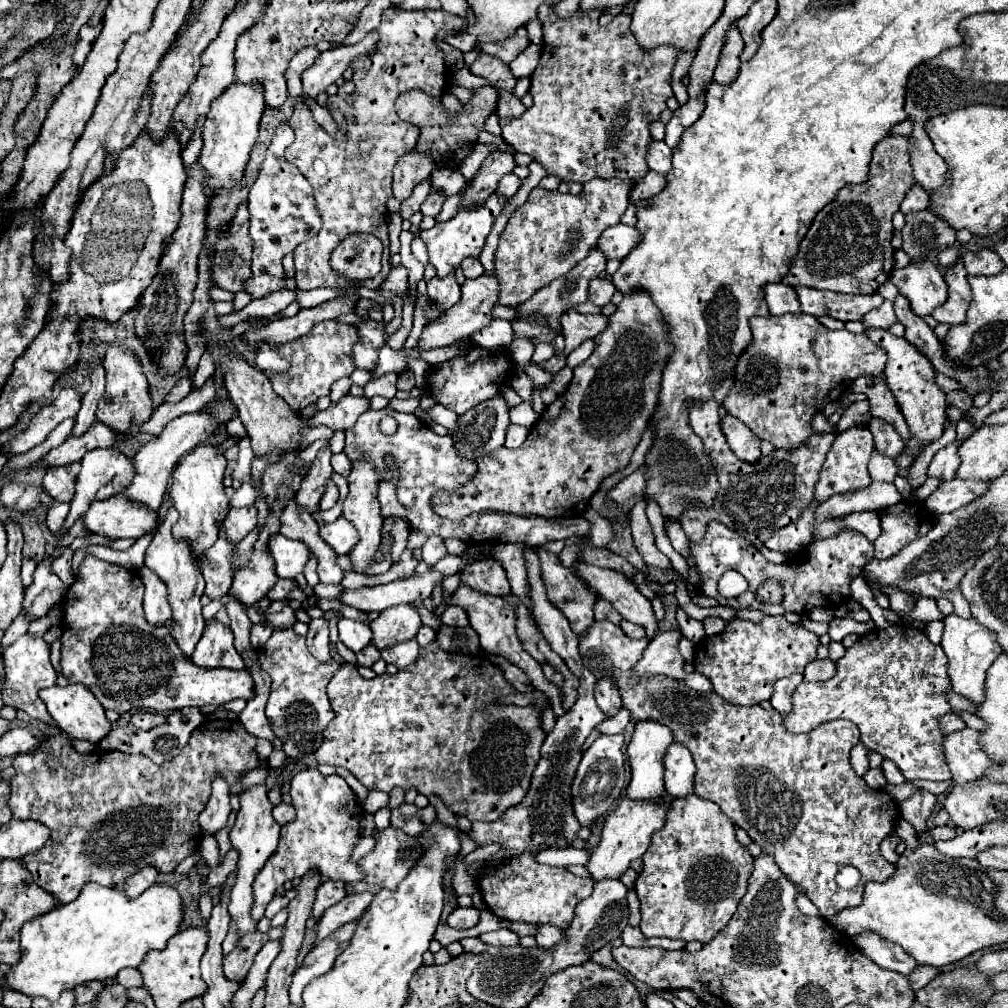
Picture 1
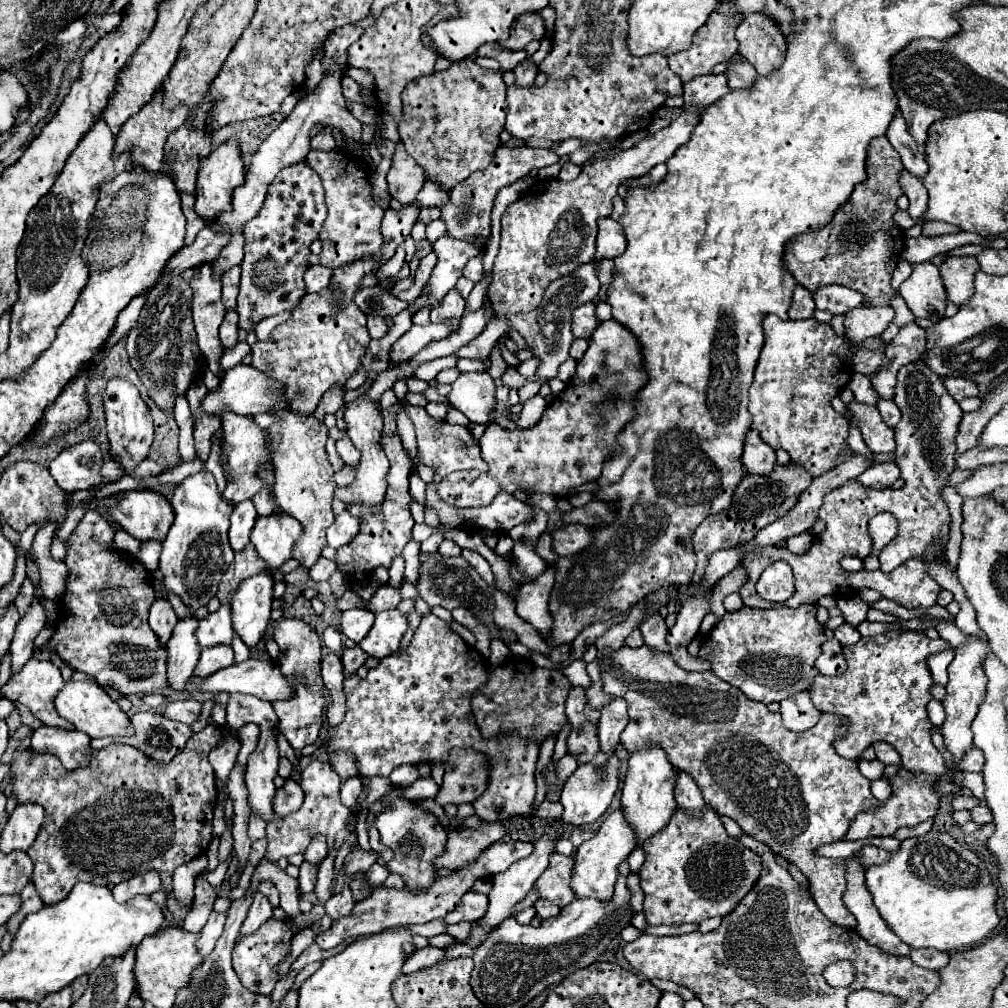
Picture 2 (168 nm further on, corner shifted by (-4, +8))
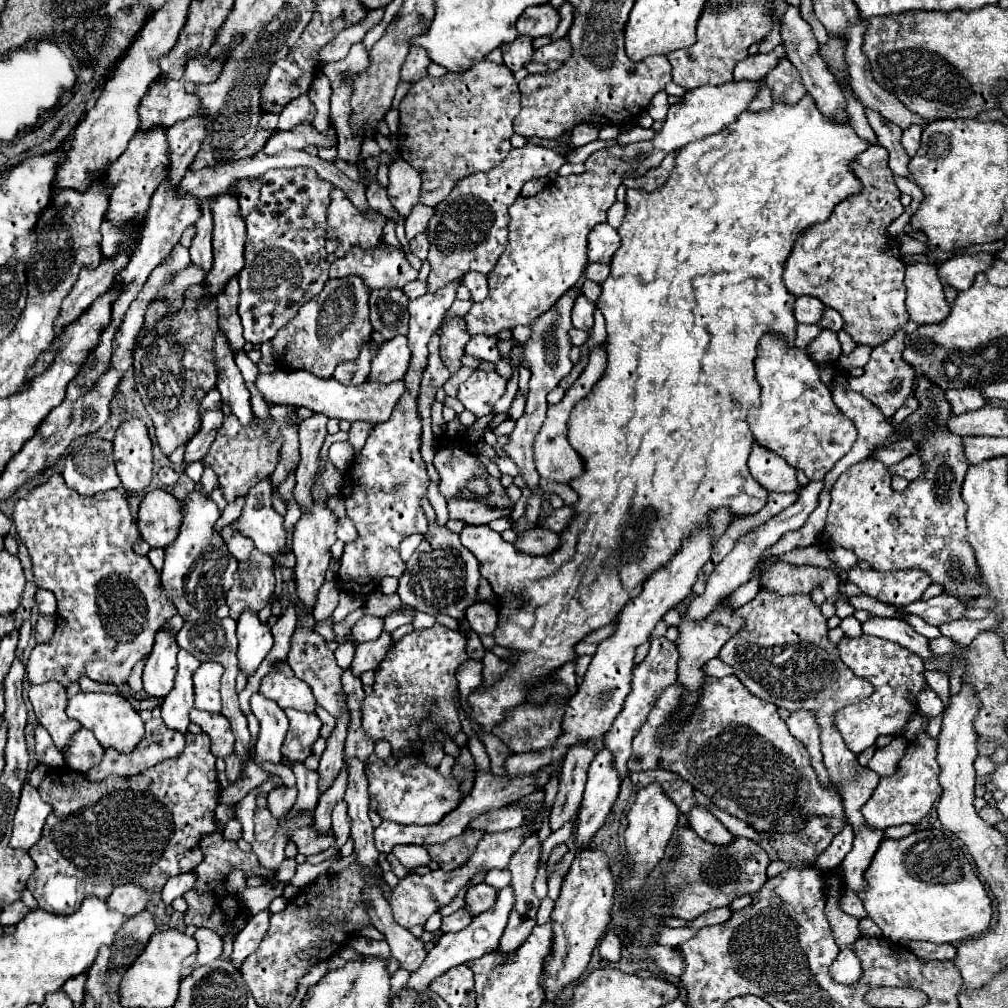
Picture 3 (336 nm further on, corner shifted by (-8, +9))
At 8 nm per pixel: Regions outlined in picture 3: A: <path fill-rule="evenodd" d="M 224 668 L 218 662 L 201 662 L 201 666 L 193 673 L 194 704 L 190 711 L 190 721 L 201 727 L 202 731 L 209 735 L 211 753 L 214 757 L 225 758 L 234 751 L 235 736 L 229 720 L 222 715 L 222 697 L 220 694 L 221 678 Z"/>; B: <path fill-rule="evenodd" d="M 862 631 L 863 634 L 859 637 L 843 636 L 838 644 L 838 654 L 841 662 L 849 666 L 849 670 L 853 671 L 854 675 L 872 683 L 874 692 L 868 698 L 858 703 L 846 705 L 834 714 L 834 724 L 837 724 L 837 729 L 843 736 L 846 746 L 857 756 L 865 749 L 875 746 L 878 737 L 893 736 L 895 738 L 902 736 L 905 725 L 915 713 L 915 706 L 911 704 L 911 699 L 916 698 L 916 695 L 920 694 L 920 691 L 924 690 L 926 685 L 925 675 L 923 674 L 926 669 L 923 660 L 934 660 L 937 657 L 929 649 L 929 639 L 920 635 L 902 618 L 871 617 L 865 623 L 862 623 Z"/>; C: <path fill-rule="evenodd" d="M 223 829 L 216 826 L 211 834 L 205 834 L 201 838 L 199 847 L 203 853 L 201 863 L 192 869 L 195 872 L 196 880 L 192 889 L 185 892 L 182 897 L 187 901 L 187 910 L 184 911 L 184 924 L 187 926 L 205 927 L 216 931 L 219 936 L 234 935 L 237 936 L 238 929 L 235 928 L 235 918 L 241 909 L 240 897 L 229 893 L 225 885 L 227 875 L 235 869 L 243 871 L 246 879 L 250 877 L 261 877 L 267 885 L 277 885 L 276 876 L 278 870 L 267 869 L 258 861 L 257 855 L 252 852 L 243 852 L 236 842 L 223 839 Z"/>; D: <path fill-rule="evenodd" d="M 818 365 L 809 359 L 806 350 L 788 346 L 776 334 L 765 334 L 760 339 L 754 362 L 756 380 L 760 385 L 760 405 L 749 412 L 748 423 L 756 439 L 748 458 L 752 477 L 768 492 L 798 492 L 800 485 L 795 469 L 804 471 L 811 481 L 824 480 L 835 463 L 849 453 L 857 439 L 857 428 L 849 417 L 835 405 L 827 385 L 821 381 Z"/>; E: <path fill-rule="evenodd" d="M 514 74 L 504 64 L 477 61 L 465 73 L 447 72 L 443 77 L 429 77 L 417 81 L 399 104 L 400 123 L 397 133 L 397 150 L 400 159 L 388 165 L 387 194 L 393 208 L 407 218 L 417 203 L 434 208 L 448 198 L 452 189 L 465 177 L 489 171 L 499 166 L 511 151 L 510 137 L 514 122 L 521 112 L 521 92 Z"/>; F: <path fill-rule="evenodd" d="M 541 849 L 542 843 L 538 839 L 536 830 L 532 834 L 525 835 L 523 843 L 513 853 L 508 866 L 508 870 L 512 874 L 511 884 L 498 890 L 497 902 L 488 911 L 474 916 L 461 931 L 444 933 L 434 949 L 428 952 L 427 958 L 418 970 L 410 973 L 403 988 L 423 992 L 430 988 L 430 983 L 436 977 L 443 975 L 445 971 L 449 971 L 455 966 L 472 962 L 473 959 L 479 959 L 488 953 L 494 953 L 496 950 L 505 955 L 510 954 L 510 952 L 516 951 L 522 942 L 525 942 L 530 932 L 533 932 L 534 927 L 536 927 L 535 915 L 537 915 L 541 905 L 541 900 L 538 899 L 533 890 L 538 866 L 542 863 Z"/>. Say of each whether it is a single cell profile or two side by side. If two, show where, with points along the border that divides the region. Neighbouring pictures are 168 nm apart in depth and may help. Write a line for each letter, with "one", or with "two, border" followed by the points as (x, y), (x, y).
A: two, border (193, 708), (207, 710), (220, 712)
B: two, border (863, 634), (872, 634), (880, 638), (892, 640), (908, 648), (922, 660)
C: one
D: two, border (756, 444), (758, 443), (778, 454), (795, 468)
E: two, border (400, 158), (420, 177), (420, 202)
F: two, border (510, 884), (514, 901), (500, 935), (497, 949)

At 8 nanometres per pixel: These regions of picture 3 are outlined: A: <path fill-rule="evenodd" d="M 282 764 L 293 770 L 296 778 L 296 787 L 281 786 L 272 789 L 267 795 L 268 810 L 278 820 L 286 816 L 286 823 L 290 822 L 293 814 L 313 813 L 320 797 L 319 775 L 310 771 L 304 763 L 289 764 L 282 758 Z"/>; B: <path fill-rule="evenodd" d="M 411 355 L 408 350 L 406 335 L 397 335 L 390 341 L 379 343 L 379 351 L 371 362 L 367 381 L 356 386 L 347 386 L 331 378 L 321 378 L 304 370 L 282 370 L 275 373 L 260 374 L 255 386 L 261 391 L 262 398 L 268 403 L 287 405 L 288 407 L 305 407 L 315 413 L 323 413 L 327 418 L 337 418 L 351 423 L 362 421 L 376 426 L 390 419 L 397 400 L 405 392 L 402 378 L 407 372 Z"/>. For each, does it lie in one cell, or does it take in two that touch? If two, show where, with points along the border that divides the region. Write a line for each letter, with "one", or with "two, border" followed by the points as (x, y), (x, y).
A: two, border (296, 787), (297, 796), (295, 802), (292, 805), (291, 811), (285, 815)
B: two, border (401, 380), (398, 379), (388, 383), (367, 381)

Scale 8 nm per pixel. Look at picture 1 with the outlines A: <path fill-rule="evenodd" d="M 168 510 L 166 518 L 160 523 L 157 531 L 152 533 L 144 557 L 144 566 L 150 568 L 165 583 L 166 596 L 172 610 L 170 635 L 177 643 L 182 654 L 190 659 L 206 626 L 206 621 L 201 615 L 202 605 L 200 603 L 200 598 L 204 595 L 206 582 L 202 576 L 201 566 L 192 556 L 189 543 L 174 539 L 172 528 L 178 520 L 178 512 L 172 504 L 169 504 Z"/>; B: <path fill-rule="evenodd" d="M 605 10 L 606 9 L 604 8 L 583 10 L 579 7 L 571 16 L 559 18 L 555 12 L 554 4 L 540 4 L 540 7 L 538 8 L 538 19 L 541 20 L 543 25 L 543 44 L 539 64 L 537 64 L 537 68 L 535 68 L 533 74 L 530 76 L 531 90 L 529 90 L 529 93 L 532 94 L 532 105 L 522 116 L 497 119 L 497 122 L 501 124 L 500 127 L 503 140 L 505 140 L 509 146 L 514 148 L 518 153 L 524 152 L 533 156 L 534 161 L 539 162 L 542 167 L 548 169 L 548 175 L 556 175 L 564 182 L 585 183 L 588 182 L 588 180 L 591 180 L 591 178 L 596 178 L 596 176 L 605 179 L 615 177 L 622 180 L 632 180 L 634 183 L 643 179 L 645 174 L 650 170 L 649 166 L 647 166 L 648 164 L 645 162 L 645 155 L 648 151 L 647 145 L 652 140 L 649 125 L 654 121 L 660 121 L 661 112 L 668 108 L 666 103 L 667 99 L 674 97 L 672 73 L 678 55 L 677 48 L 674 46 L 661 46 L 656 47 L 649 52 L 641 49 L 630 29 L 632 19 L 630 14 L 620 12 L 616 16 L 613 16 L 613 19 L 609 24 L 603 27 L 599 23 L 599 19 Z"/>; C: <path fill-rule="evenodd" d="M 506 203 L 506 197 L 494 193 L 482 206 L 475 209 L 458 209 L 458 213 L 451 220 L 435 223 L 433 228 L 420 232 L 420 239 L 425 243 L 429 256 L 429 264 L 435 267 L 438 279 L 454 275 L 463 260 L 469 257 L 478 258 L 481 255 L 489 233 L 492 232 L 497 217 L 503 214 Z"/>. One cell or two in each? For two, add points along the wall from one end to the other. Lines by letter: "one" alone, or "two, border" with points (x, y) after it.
A: one
B: one
C: one

